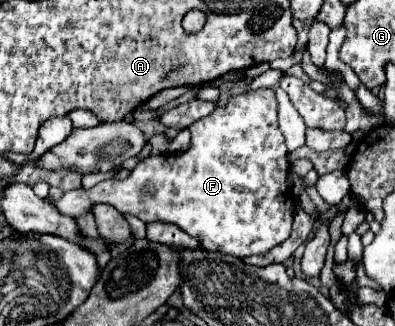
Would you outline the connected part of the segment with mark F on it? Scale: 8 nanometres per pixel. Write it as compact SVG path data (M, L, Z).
M248 90L240 96L232 96L224 108L216 108L210 116L194 122L190 128L192 142L182 154L148 156L142 160L126 180L104 180L90 190L70 190L60 200L48 200L62 214L78 218L94 204L112 204L122 214L132 214L146 224L168 222L182 228L186 234L200 240L210 252L224 252L236 258L254 254L266 254L292 232L292 218L296 202L288 192L288 148L276 122L276 96L274 90Z

